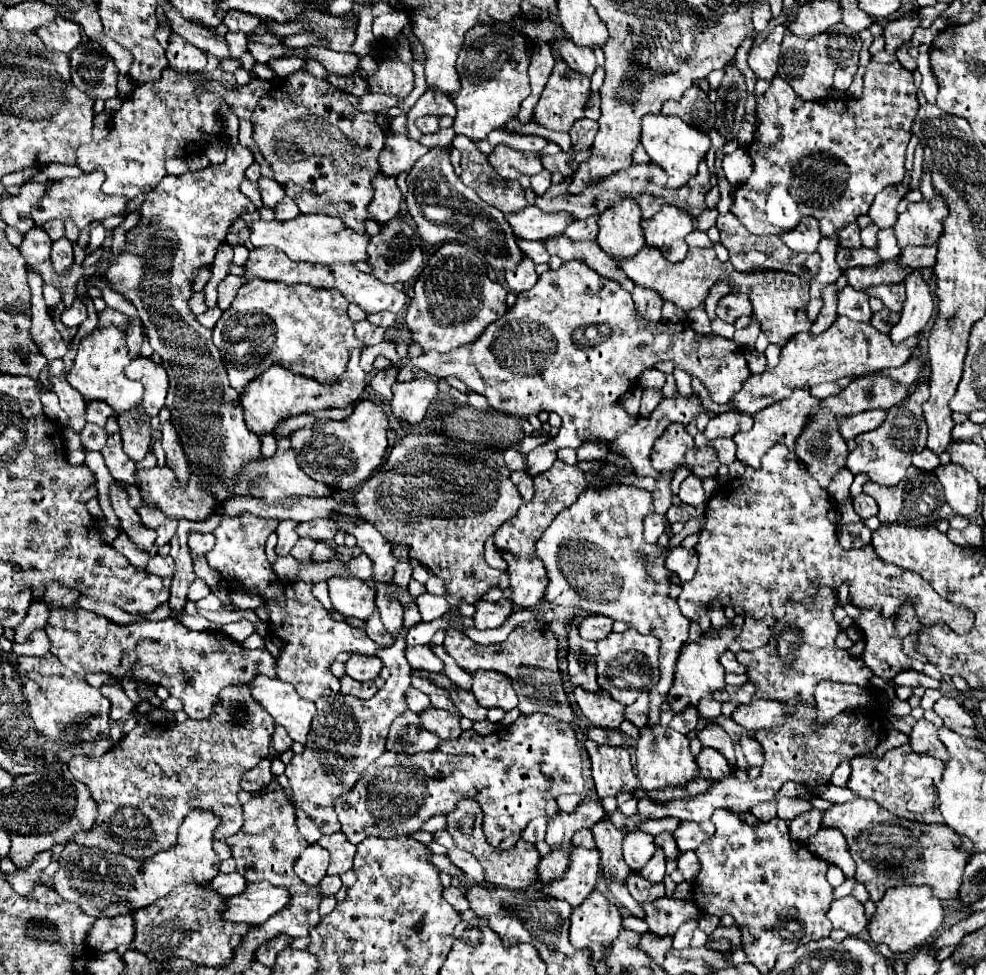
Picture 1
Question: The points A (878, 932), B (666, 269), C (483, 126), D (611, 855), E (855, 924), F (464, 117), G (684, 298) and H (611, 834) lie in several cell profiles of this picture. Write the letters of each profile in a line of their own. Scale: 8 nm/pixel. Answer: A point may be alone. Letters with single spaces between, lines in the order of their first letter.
A
B G
C F
D H
E

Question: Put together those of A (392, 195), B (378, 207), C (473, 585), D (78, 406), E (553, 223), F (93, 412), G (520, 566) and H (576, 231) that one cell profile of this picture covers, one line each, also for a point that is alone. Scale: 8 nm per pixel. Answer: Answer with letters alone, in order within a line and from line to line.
A B
C
D
E
F
G
H

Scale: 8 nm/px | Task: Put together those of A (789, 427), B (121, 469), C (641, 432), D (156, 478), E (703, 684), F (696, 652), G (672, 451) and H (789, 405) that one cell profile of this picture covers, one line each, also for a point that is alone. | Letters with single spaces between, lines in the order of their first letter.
A H
B
C
D
E F
G

